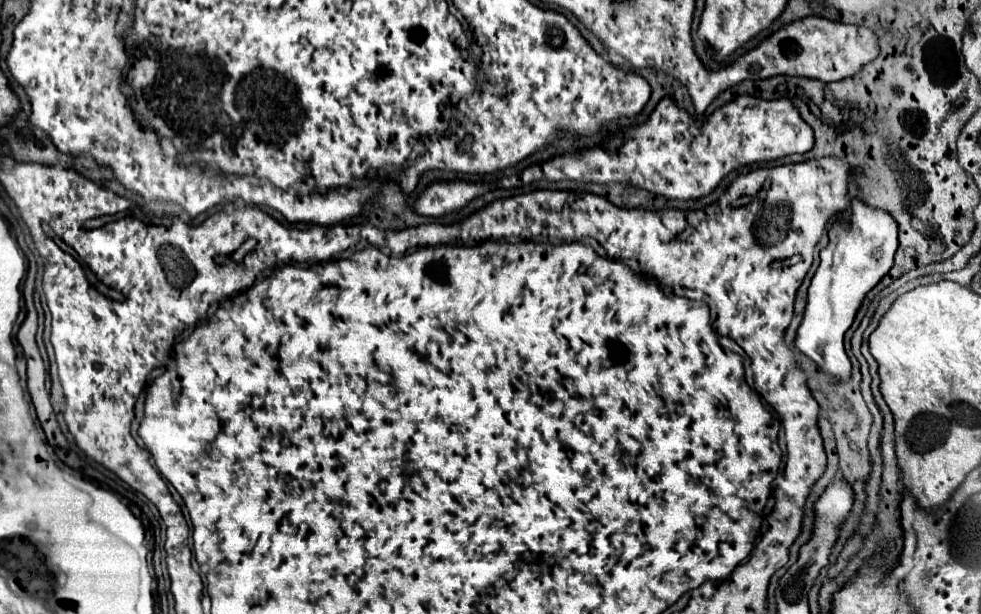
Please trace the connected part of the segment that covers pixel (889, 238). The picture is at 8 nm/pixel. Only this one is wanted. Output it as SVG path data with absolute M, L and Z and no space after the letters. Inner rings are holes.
M854 199L850 231L844 225L834 225L828 235L830 243L820 251L820 267L808 289L808 303L804 321L796 333L796 347L834 377L846 377L850 373L850 359L844 351L844 333L852 325L866 293L890 271L898 249L898 225L888 213L866 207ZM876 251L880 259L874 257Z

